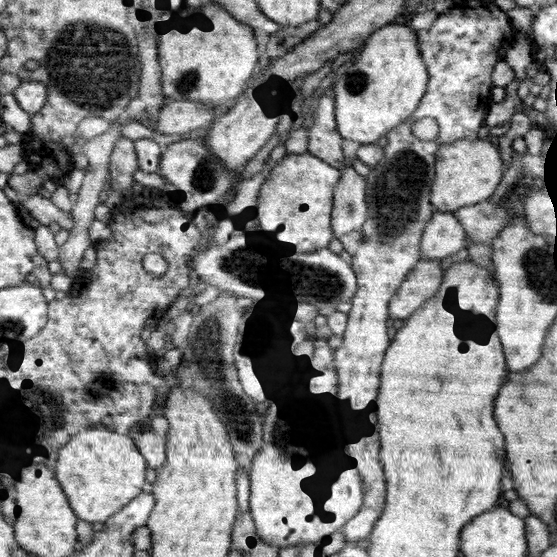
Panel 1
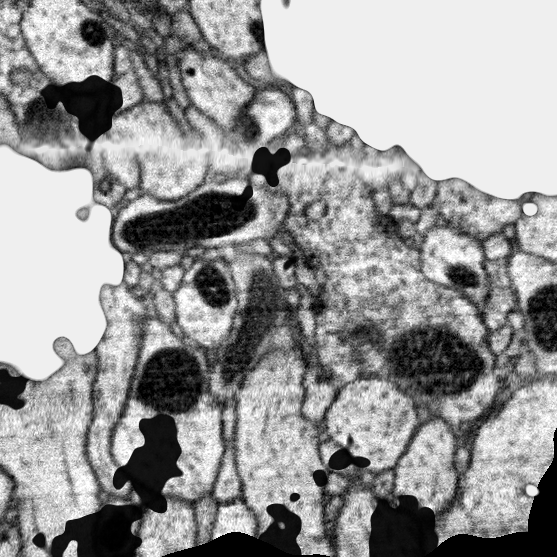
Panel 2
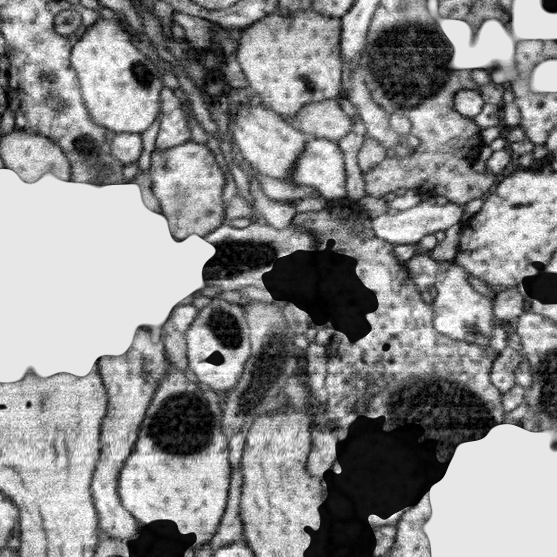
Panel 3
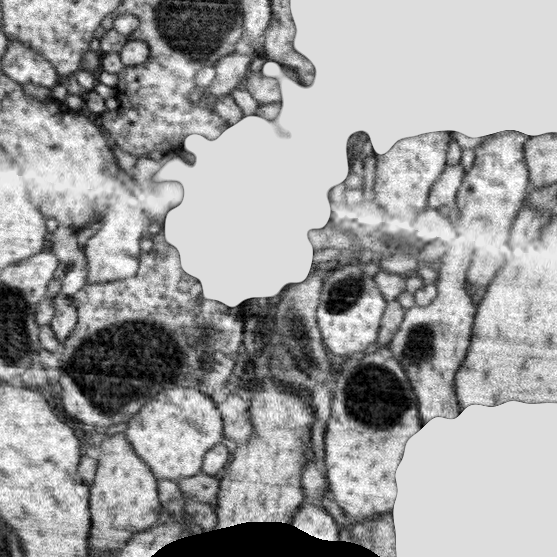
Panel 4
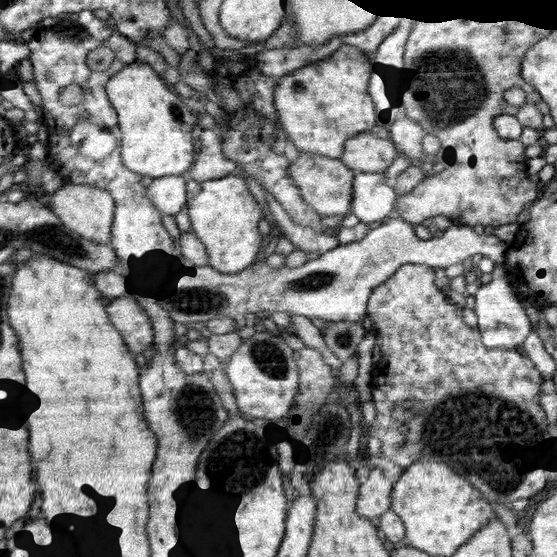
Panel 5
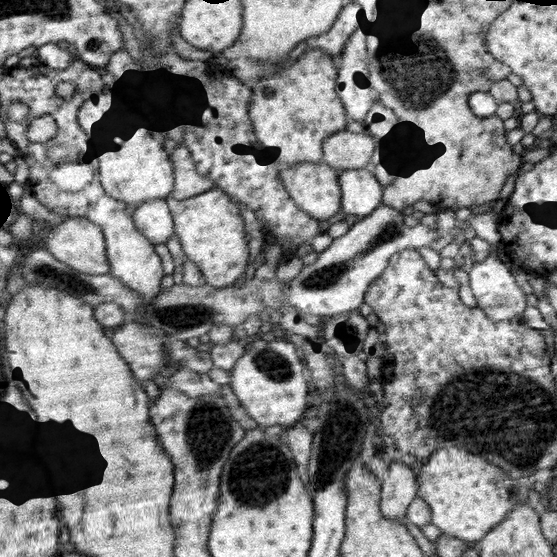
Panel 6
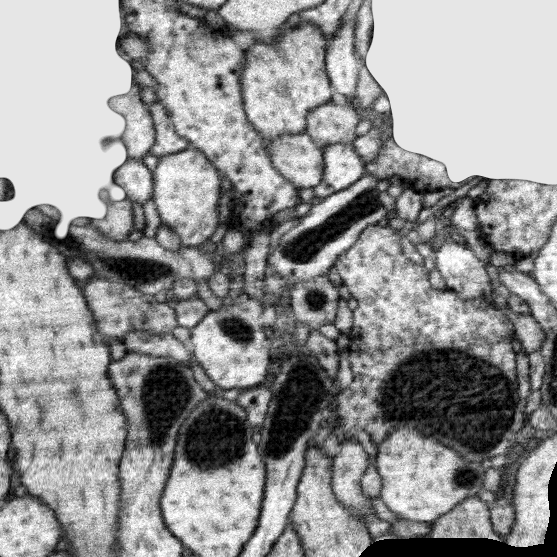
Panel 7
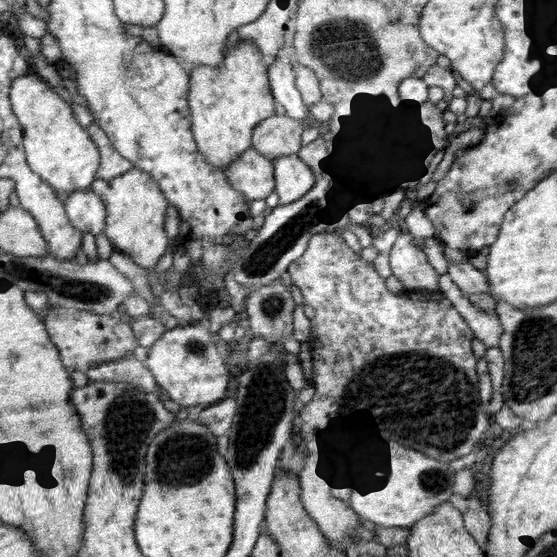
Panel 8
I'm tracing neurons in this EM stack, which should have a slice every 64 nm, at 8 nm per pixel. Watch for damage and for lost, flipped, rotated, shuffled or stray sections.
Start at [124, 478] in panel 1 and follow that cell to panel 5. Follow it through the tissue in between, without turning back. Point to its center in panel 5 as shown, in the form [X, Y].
[442, 510]

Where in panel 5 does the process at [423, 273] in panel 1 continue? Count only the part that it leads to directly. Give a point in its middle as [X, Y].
[126, 313]

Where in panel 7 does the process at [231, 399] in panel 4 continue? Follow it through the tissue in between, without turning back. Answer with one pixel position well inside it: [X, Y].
[351, 466]

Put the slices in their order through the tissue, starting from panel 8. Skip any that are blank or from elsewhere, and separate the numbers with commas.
8, 7, 6, 5, 4, 3, 2, 1

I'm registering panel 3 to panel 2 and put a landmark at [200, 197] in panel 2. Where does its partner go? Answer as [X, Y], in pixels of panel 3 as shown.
[220, 239]

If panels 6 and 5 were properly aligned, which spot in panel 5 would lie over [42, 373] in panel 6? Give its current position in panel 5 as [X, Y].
[37, 336]

